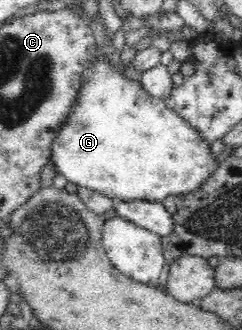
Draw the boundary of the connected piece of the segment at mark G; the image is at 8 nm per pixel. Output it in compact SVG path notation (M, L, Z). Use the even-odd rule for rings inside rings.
M98 56L97 66L94 69L87 71L87 78L89 82L81 89L79 97L79 104L75 107L73 114L69 117L69 122L60 130L60 136L54 144L52 144L51 160L57 170L57 173L64 176L68 182L74 183L78 187L85 187L92 191L102 193L104 196L110 197L117 201L132 201L144 200L146 202L164 202L164 200L172 196L186 196L186 194L194 194L199 192L205 183L209 182L215 176L218 169L218 162L216 162L216 154L212 152L210 142L204 139L204 135L198 132L192 125L183 120L176 112L168 108L166 101L154 99L144 89L141 83L136 82L130 78L126 78L122 72L119 72L117 67L112 64L111 60L106 56Z

